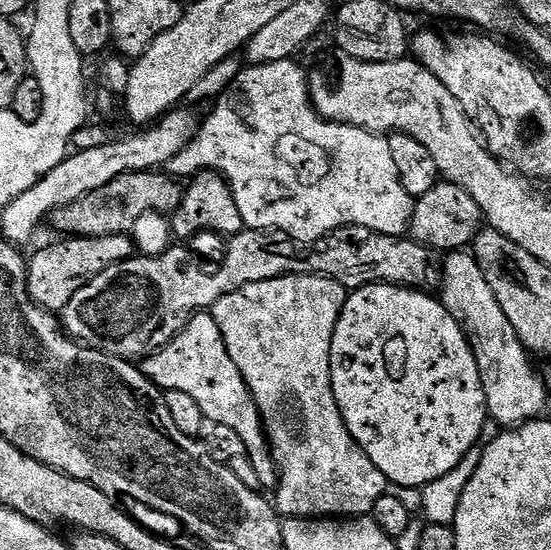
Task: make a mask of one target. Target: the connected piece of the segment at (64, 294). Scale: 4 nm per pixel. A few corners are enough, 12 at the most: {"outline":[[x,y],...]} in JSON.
{"outline":[[131,234],[64,237],[27,256],[26,285],[53,313],[133,258]]}

